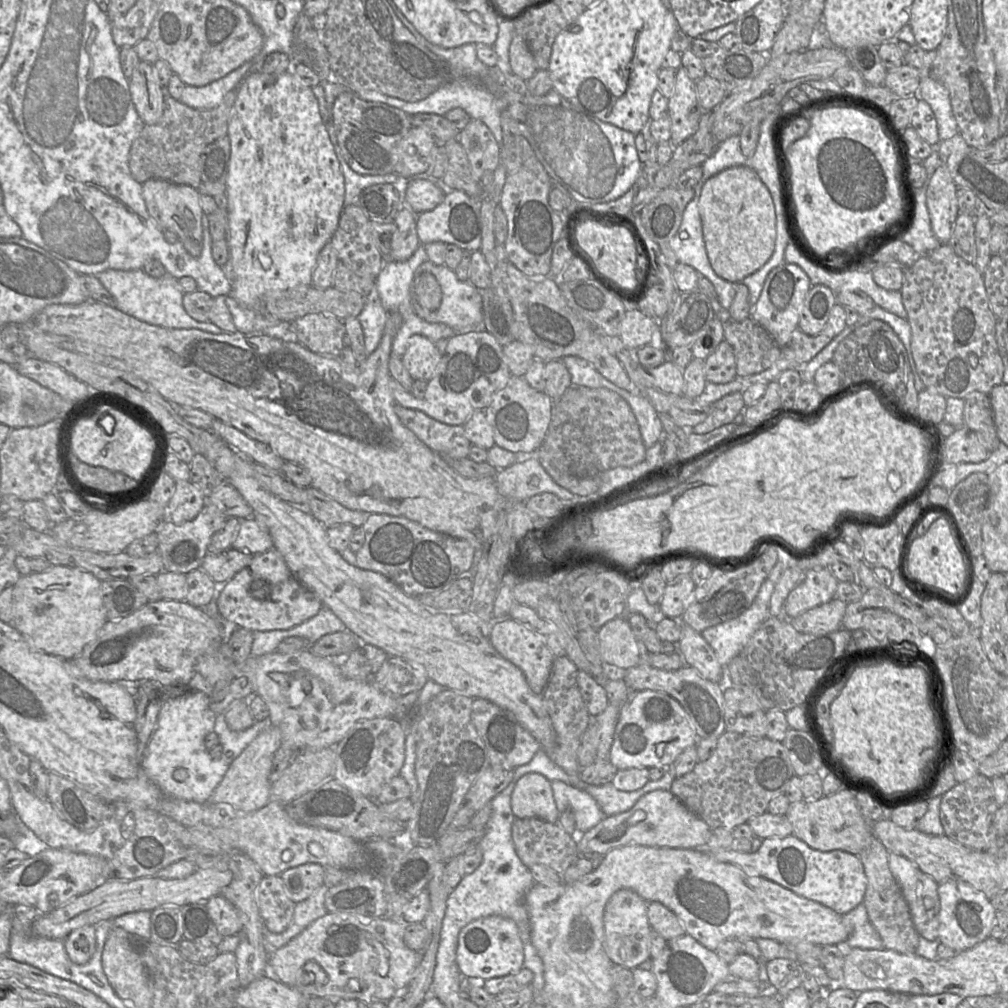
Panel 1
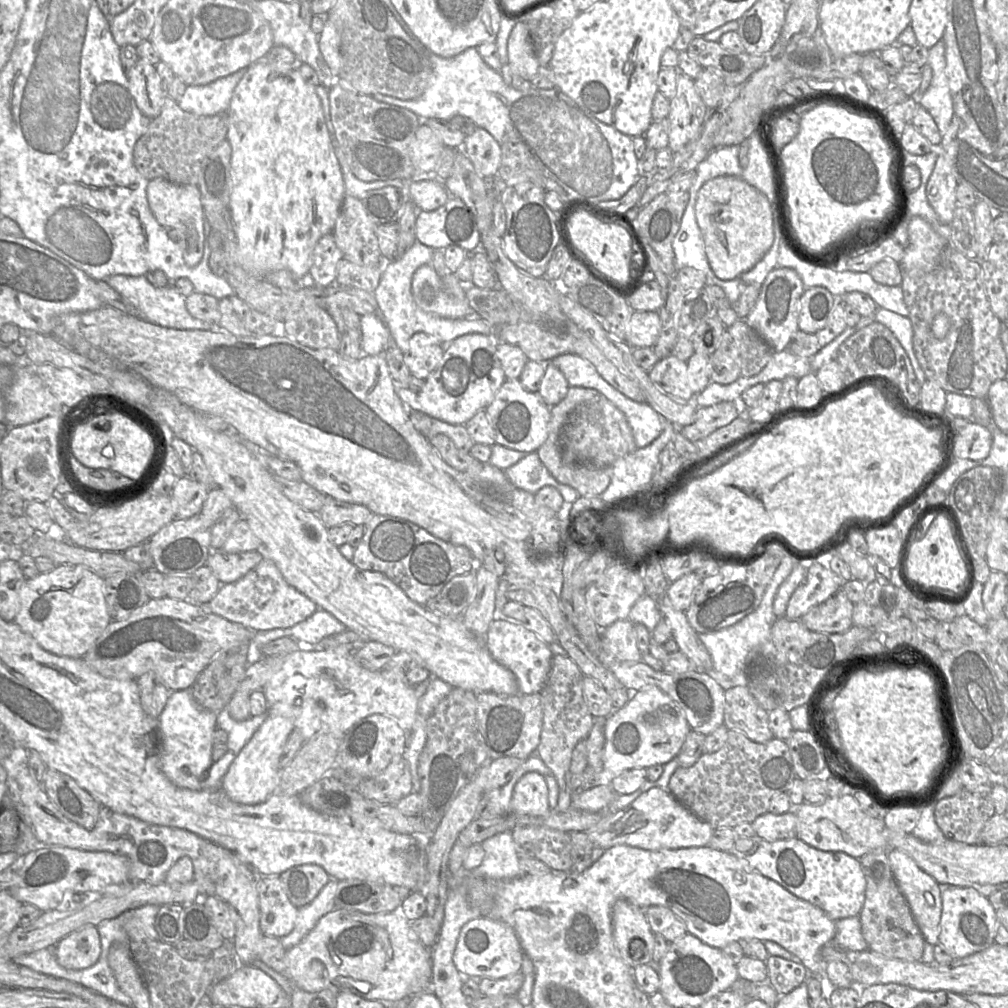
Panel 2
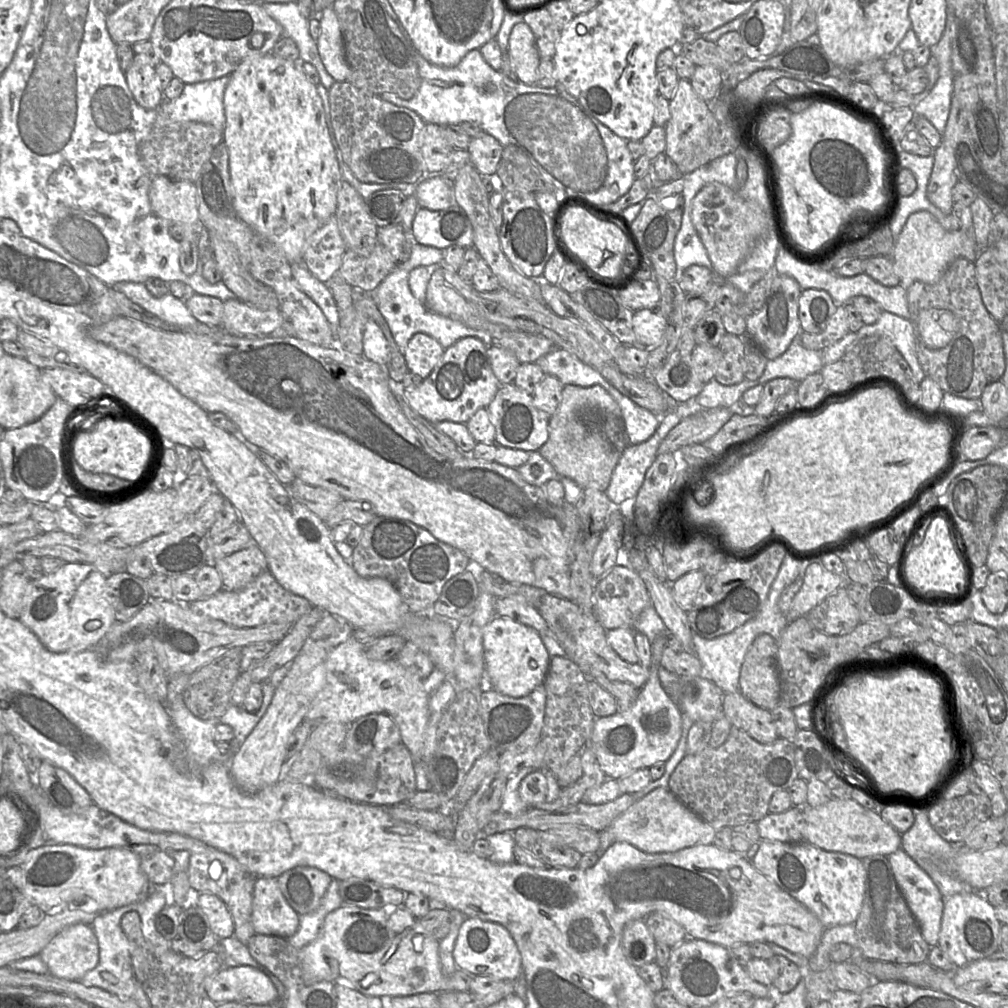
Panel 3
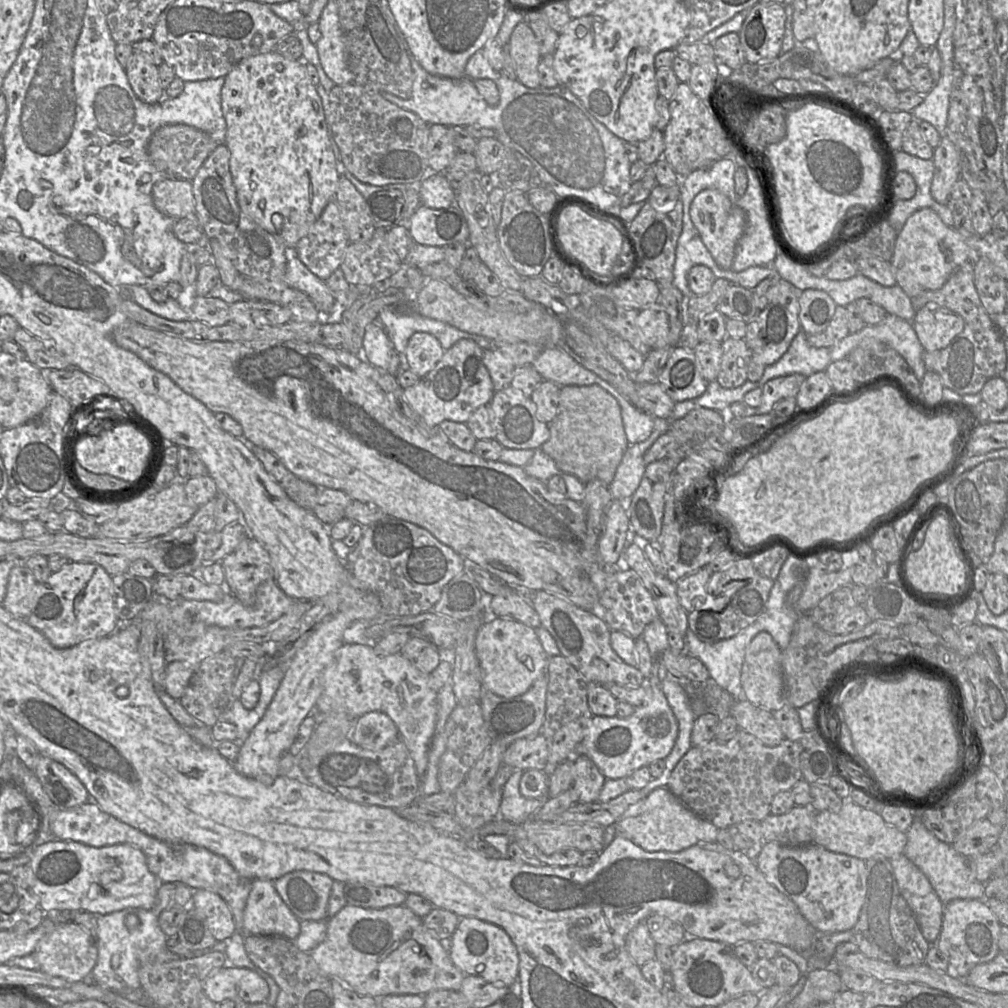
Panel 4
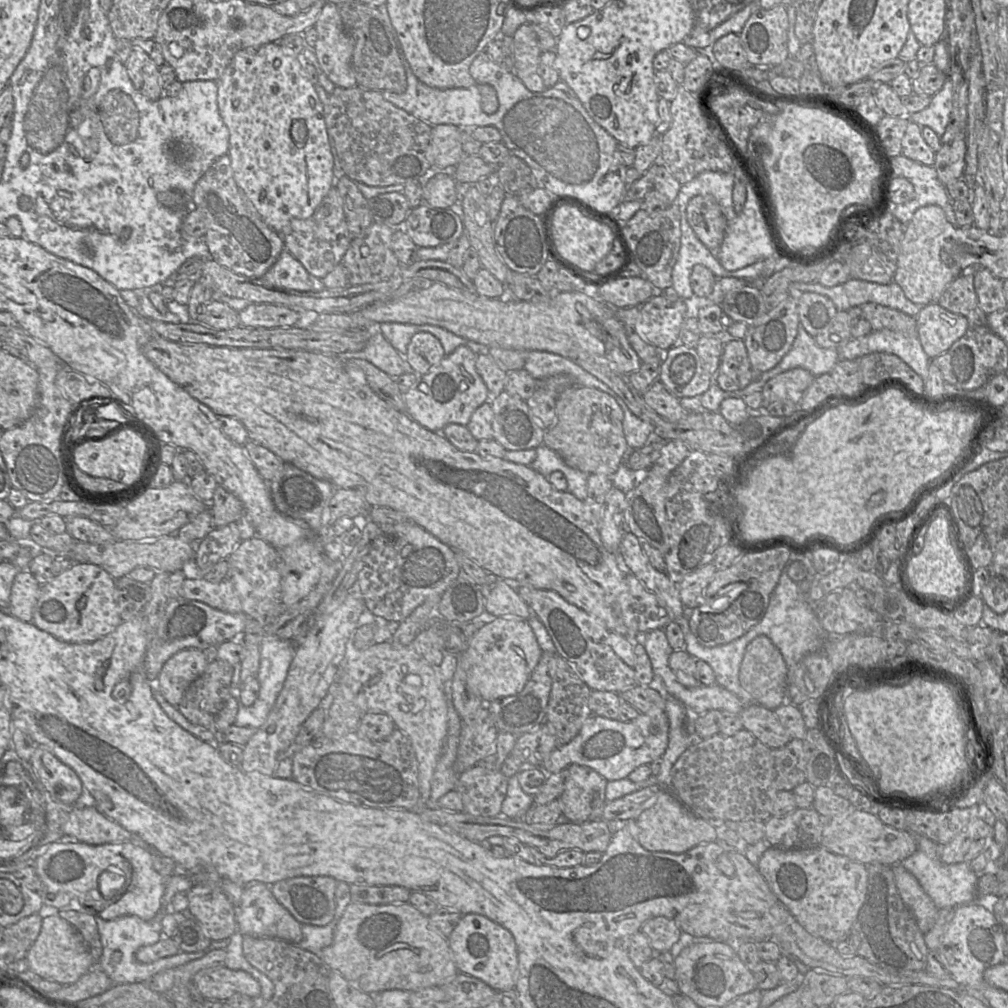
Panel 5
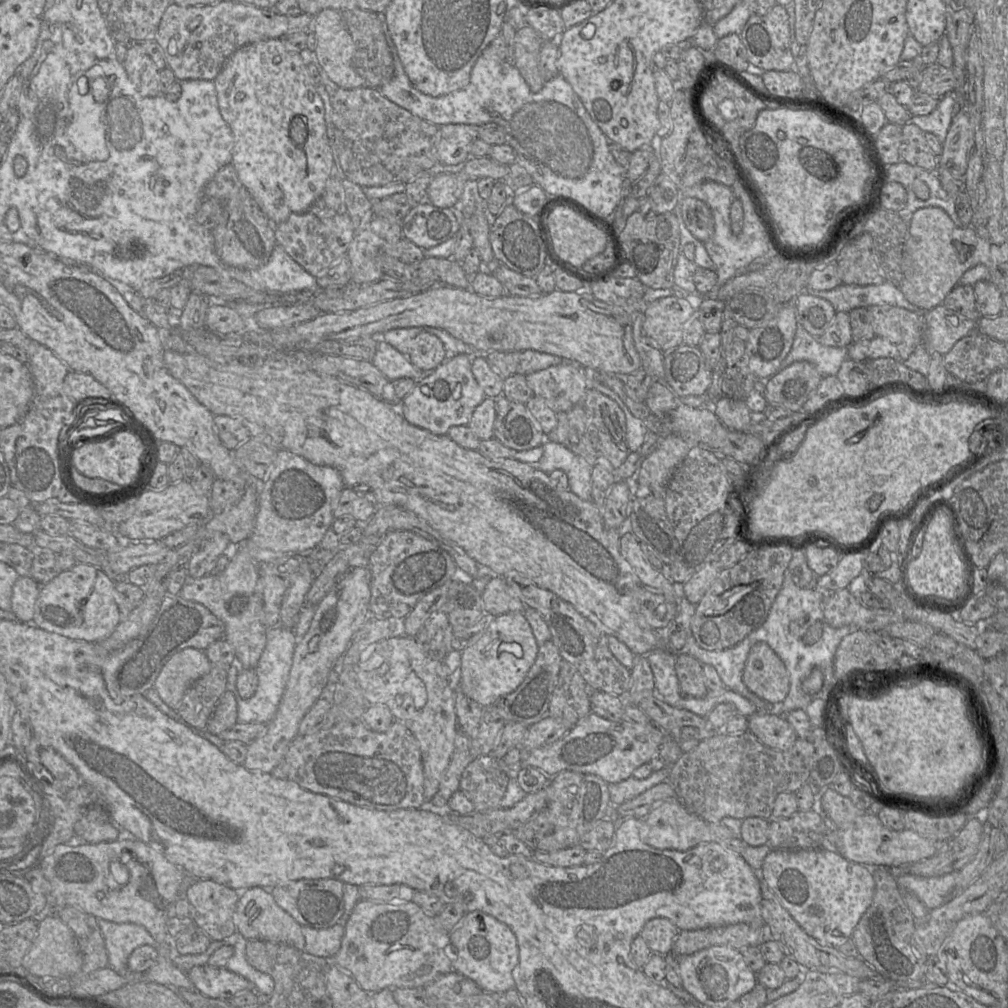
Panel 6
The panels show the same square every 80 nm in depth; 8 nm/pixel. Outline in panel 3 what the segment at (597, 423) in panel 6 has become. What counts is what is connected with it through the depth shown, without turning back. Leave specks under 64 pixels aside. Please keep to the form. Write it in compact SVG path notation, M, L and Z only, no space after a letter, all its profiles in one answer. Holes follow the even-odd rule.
M565 385L561 401L549 417L548 439L538 451L558 474L573 480L582 489L592 488L605 492L621 452L608 441L605 433L590 435L586 432L585 421L588 419L583 411L584 407L599 407L606 415L621 415L618 403L602 386Z

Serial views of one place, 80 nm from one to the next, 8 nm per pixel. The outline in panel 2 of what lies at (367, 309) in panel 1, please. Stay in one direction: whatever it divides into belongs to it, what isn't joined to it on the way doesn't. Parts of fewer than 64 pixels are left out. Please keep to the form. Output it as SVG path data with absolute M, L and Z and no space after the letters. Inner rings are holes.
M381 315L360 316L360 325L362 353L369 356L385 353L390 333Z

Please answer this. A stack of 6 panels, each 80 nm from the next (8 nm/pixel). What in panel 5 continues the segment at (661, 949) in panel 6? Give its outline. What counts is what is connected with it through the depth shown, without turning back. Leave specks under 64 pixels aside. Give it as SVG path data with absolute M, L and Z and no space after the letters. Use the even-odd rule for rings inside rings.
M664 916L649 919L643 924L641 931L648 937L654 955L672 950L682 933L674 921Z

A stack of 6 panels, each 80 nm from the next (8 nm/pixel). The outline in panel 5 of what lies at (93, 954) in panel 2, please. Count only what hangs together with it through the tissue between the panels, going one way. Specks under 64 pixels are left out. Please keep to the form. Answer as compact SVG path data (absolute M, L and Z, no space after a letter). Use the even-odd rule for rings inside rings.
M43 905L38 912L43 918L41 931L28 950L26 959L28 970L32 973L48 981L69 985L93 968L93 958L82 936L68 921L58 915L59 910Z

